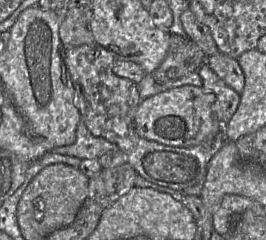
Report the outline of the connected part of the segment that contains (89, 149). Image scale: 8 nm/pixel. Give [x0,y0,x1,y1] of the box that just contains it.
[51,120,119,159]

